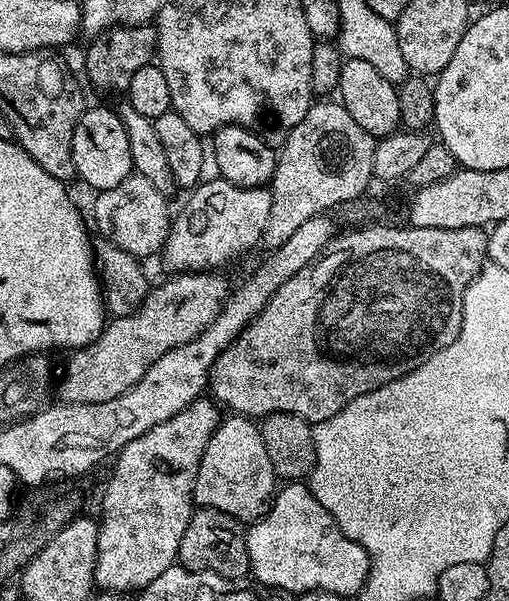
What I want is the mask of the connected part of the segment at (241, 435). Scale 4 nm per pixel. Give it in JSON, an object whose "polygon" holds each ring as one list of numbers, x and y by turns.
{"polygon":[[229,414,218,424,215,434,207,442,207,450,203,450,203,458,199,462,199,474,195,478,193,499,202,508,223,510,223,514,234,516,242,522,252,522,269,511,269,505,275,495,275,477,271,458,267,458,267,446,263,446,260,427,250,417]]}

